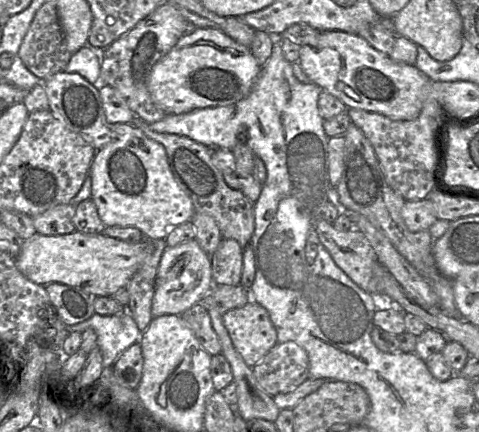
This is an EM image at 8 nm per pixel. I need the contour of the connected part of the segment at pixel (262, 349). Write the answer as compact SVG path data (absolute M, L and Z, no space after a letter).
M253 300L224 313L222 321L236 351L249 367L255 366L278 343L268 311Z

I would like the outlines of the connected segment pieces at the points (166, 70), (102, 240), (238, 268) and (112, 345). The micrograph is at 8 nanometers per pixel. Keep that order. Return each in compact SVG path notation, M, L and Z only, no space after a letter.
M195 28L154 64L147 86L152 101L166 114L182 114L242 100L251 92L261 69L248 47L217 29Z
M74 231L70 234L48 236L35 233L24 240L21 252L15 258L18 270L32 282L46 286L50 283L61 283L74 288L80 288L92 296L112 297L119 289L126 288L134 274L146 258L144 239L139 243L128 243L110 238L103 233L85 234Z
M223 238L211 261L212 278L216 285L236 286L241 283L243 248L236 240Z
M127 311L110 316L94 314L85 322L68 326L69 333L83 333L86 329L94 330L97 335L97 346L102 354L104 368L112 367L121 353L140 342L142 335L133 317Z

